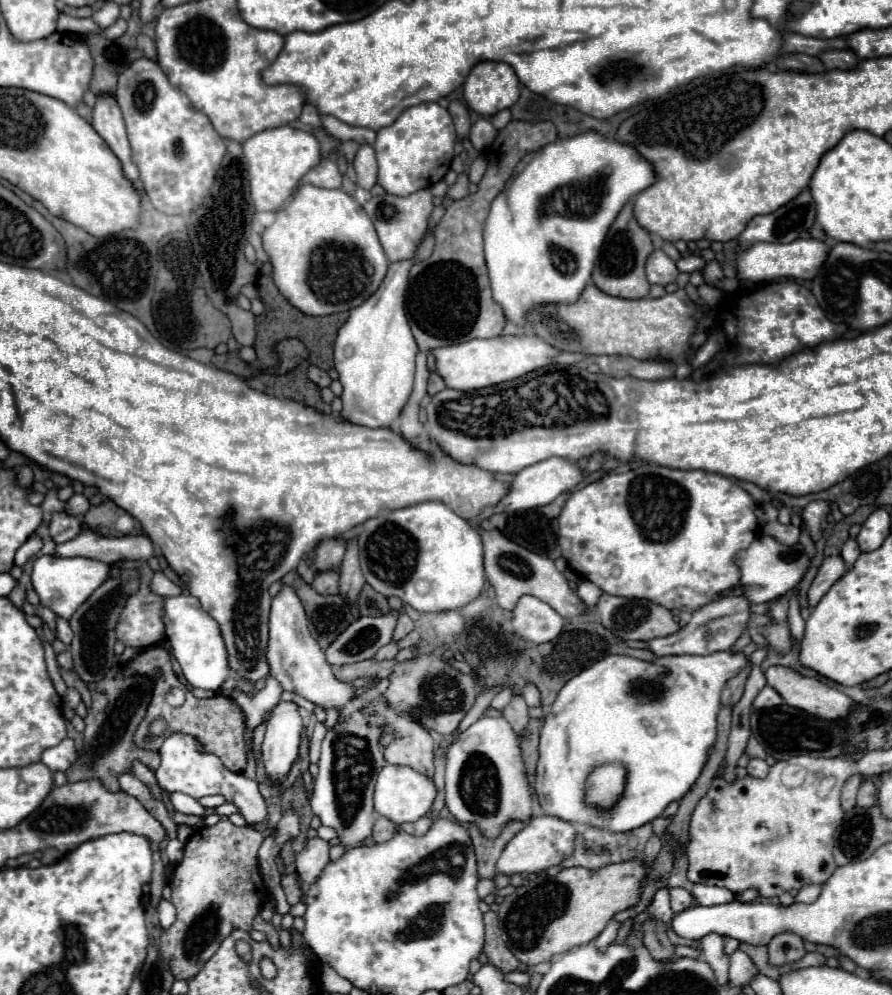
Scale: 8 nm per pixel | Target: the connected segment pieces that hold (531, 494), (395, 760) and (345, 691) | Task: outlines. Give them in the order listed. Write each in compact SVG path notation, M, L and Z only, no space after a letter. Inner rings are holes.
M548 458L544 462L538 462L534 466L528 466L520 472L516 472L514 480L510 482L510 490L506 492L506 496L498 504L486 506L478 514L478 518L490 518L492 514L500 514L500 512L516 512L516 510L530 510L530 508L546 506L554 498L558 498L562 492L572 490L580 482L582 482L582 472L578 470L578 466L574 462L564 460L564 458Z
M396 714L392 718L394 742L384 748L384 758L388 764L406 764L414 770L434 776L434 738L432 734L412 716Z
M286 584L272 598L270 642L268 642L266 656L270 664L270 674L288 692L296 692L322 708L338 706L340 710L346 706L346 702L354 698L354 686L348 682L336 680L336 676L332 674L332 666L326 662L324 652L320 650L318 642L308 632L308 618L306 618L300 598L292 590L292 586L286 586Z

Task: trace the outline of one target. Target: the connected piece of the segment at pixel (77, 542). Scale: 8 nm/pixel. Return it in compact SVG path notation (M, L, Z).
M84 528L76 538L58 544L56 554L64 558L84 556L102 560L108 564L116 564L120 560L136 560L148 562L154 556L154 544L148 536L120 536L120 538L104 538L94 530Z

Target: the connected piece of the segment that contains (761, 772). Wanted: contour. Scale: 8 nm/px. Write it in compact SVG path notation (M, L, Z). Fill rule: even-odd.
M750 758L746 770L748 770L748 774L754 776L754 778L766 778L770 766L768 766L764 760L760 760L760 758Z

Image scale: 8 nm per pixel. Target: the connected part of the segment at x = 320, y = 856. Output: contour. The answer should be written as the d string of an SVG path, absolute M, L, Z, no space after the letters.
M310 838L304 846L304 850L300 854L296 854L296 870L298 870L298 876L304 882L304 886L312 886L318 880L318 876L330 862L328 850L330 850L328 842L320 840L320 838Z

